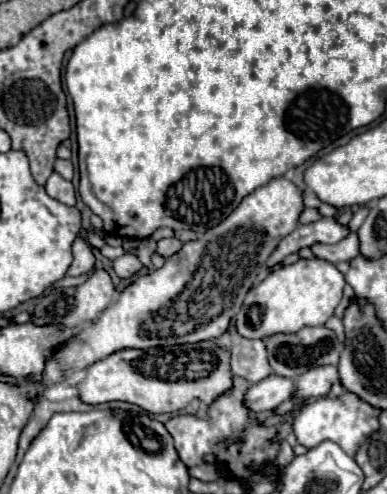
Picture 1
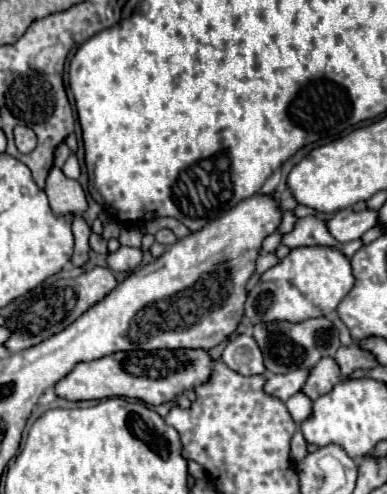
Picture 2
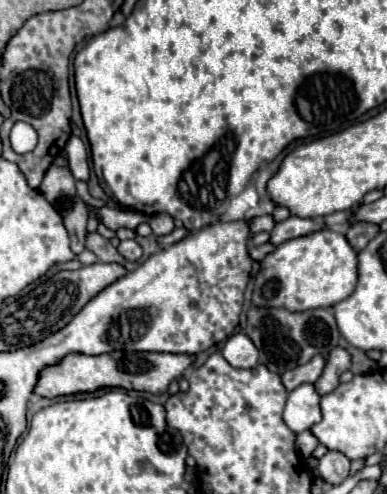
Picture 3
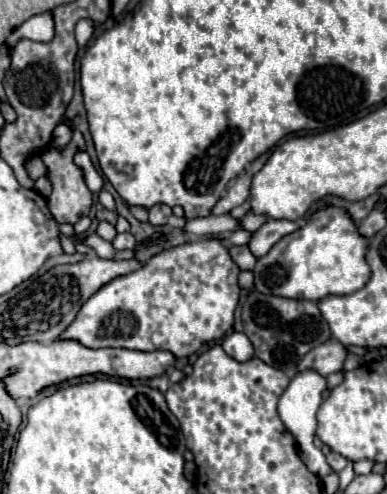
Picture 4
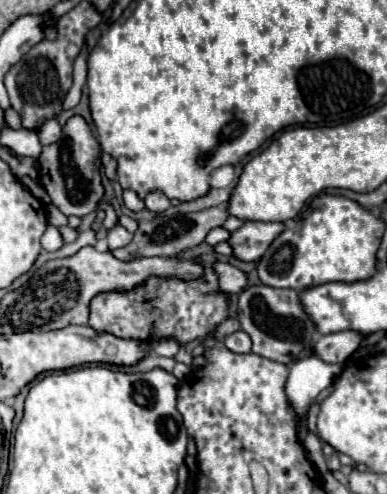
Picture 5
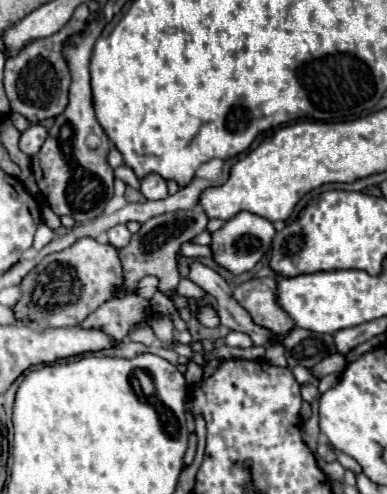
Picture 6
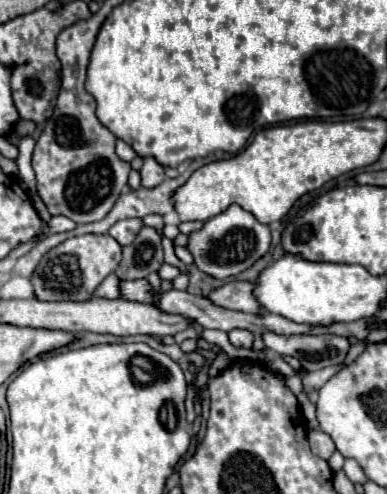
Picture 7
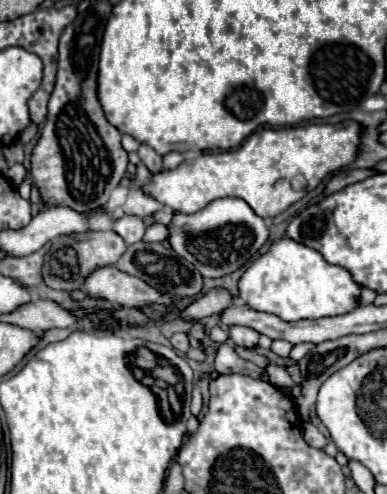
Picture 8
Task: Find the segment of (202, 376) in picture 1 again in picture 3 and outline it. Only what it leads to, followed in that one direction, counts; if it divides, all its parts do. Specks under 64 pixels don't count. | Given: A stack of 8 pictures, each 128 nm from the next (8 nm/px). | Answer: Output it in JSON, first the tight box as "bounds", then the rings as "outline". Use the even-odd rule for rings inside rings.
{"bounds":[34,352,192,398],"outline":[[[108,352],[100,356],[68,354],[64,360],[42,368],[34,394],[54,398],[76,392],[94,392],[98,388],[126,388],[146,392],[166,392],[172,380],[178,380],[184,370],[192,364],[186,354],[164,354],[164,352]]]}

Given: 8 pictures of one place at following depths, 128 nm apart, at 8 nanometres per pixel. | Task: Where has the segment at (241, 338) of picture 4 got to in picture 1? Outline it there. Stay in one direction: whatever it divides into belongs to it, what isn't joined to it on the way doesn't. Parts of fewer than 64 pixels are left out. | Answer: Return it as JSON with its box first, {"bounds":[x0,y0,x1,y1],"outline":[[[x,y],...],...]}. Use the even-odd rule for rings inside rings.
{"bounds":[230,340,272,384],"outline":[[[240,340],[230,350],[230,368],[232,374],[246,378],[248,382],[256,384],[264,380],[272,370],[266,358],[266,348],[262,340]]]}

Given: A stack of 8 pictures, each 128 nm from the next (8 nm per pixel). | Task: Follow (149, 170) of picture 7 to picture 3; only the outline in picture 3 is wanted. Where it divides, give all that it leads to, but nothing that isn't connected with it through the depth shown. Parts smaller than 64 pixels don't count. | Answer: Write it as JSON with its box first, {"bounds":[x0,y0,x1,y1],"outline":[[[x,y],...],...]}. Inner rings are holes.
{"bounds":[148,212,174,236],"outline":[[[164,212],[152,216],[152,218],[148,220],[148,224],[150,224],[150,228],[152,228],[152,232],[154,232],[156,236],[170,234],[170,232],[174,230],[174,218],[168,216],[168,214],[164,214]]]}

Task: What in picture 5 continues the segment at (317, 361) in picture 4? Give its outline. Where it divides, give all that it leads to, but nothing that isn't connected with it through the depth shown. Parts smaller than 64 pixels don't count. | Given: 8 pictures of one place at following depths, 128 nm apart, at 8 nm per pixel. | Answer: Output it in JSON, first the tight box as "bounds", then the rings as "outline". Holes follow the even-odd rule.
{"bounds":[314,332,368,364],"outline":[[[360,332],[326,334],[316,342],[314,354],[328,364],[344,364],[366,338],[368,336],[360,336]]]}

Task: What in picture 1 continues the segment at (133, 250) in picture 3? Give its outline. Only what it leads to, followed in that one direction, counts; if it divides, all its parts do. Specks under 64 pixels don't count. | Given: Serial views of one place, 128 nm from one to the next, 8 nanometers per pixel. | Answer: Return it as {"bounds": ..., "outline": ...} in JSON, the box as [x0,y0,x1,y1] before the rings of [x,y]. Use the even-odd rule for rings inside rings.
{"bounds":[114,252,142,278],"outline":[[[126,252],[124,256],[120,256],[120,258],[114,260],[114,272],[116,272],[120,278],[130,278],[130,276],[136,274],[140,268],[142,268],[142,264],[140,264],[140,260],[138,260],[132,252]]]}

